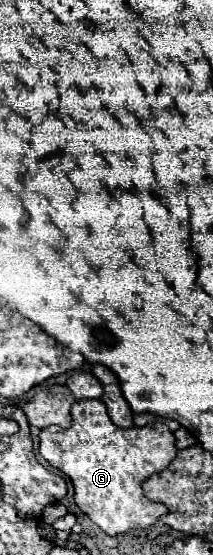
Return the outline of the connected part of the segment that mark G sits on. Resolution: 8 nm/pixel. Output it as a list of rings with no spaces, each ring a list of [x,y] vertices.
[[[78,400],[72,406],[72,426],[68,430],[62,430],[58,426],[44,428],[40,432],[40,454],[42,458],[54,466],[56,470],[70,476],[74,484],[74,500],[78,508],[94,522],[98,524],[108,536],[116,536],[134,528],[148,528],[152,526],[162,514],[166,514],[166,506],[160,502],[152,502],[142,492],[142,482],[152,476],[154,472],[164,470],[174,456],[176,456],[176,438],[170,432],[170,428],[164,422],[146,424],[142,428],[118,428],[112,424],[112,420],[106,414],[106,406],[102,400]]]

